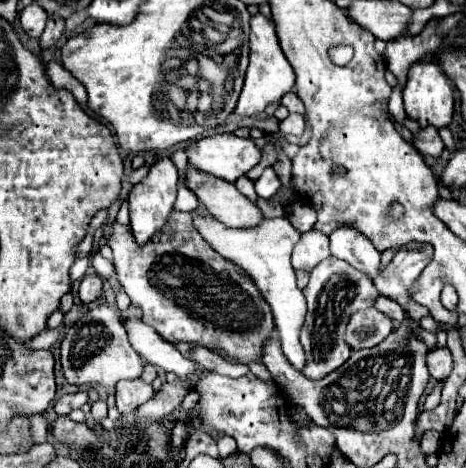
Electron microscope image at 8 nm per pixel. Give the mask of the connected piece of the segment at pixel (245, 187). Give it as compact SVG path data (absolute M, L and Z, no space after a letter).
M241 176L241 179L237 179L235 181L235 187L241 191L241 195L245 195L247 199L251 199L251 201L255 201L257 203L257 193L255 193L255 187L253 187L253 183L249 181L246 176Z

